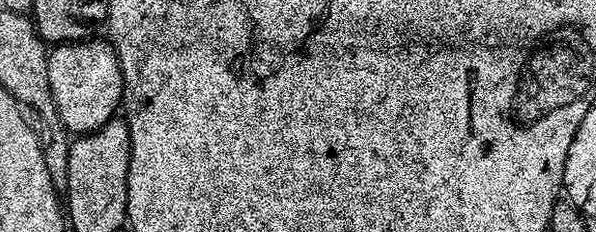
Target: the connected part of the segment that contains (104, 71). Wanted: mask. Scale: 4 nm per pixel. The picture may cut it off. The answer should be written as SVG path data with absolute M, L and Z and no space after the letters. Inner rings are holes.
M86 38L75 40L67 44L58 44L48 49L49 61L47 62L47 82L51 86L51 98L57 107L59 118L63 122L66 132L70 134L84 134L94 132L104 126L109 120L118 115L123 104L121 91L123 78L121 67L113 45L108 39Z

